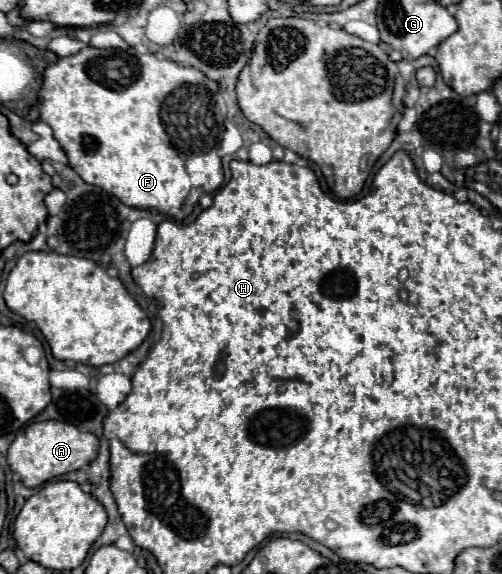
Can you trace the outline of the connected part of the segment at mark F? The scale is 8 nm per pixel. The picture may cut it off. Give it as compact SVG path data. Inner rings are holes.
M84 46L80 52L60 58L58 62L50 64L44 70L44 80L42 80L40 98L38 98L40 100L40 120L52 128L54 138L60 142L62 150L68 156L68 166L76 170L84 182L98 186L104 192L120 198L126 206L140 208L140 210L158 210L174 220L184 220L194 210L194 204L198 202L198 198L202 194L216 192L224 180L222 162L218 156L218 148L220 148L222 134L224 134L224 116L216 114L216 100L214 100L216 90L218 90L216 82L208 80L200 70L192 66L180 66L172 60L160 58L150 52L142 54L142 52L132 52L132 50L98 50L92 46Z

